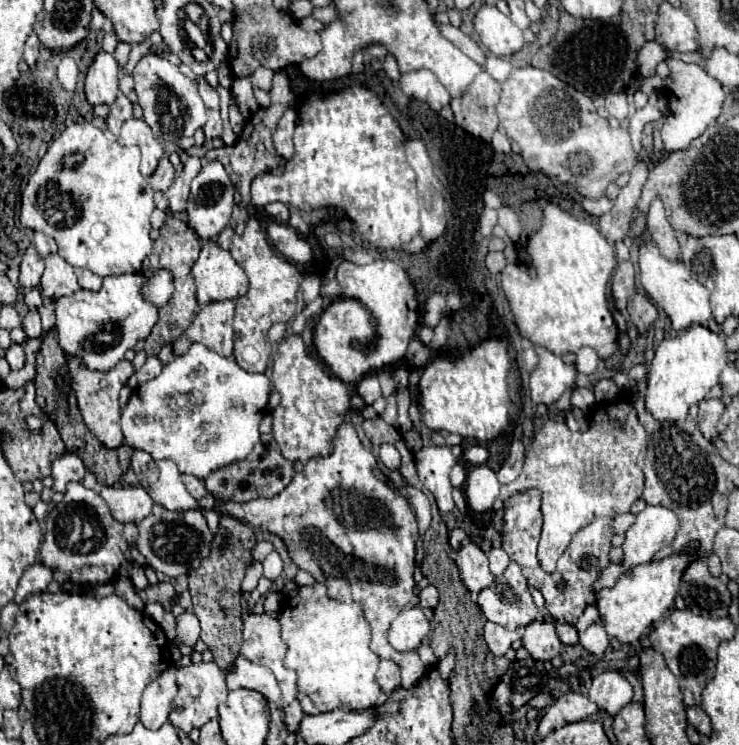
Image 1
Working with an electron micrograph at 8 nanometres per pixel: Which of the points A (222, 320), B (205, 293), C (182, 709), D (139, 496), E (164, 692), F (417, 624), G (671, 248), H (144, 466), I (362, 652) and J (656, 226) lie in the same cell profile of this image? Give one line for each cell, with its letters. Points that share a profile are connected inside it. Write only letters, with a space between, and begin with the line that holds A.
A
B
C
D
E
F
G J
H
I

